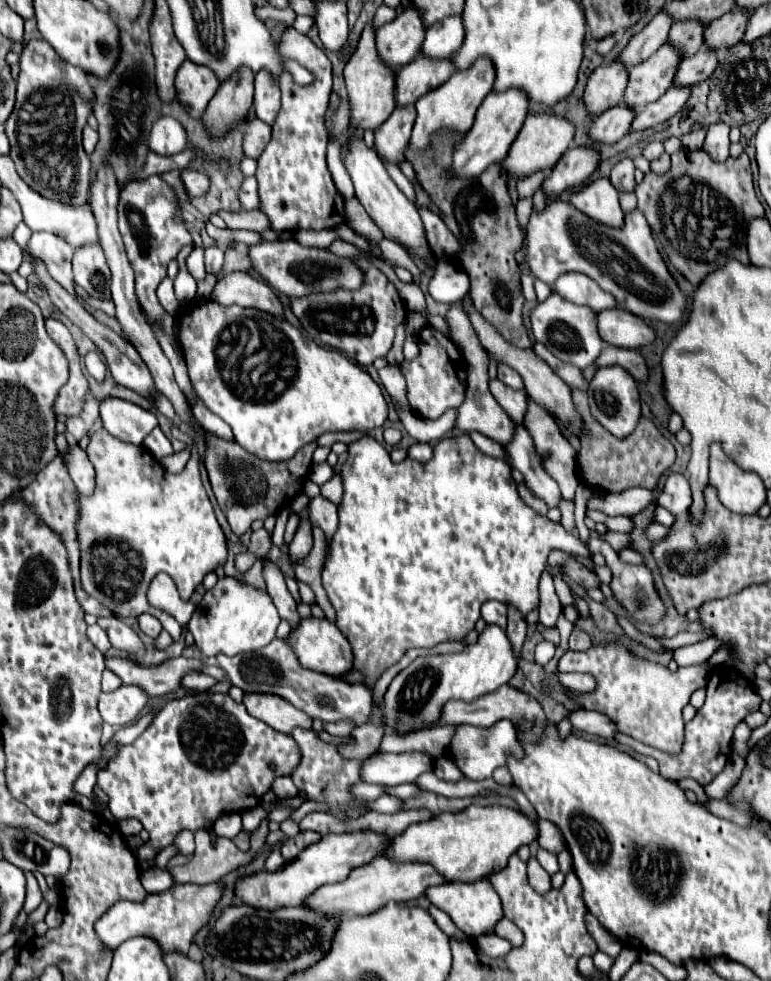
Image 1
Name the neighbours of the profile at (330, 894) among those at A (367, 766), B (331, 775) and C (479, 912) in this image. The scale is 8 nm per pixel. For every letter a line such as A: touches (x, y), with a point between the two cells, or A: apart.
A: apart
B: apart
C: touches (434, 885)

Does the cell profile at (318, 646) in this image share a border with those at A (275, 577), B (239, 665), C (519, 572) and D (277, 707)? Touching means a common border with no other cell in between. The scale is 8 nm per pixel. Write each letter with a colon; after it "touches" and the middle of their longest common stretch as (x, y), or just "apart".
A: touches (298, 626)
B: touches (305, 666)
C: touches (348, 642)
D: apart

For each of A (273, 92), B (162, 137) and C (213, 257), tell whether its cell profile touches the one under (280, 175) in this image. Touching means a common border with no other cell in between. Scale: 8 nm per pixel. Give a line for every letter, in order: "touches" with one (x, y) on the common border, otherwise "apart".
A: touches (279, 102)
B: apart
C: apart

